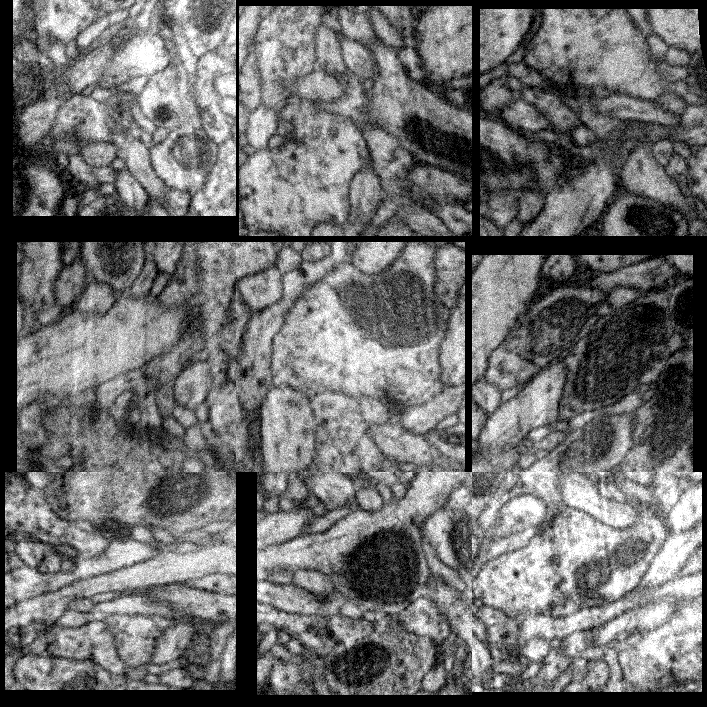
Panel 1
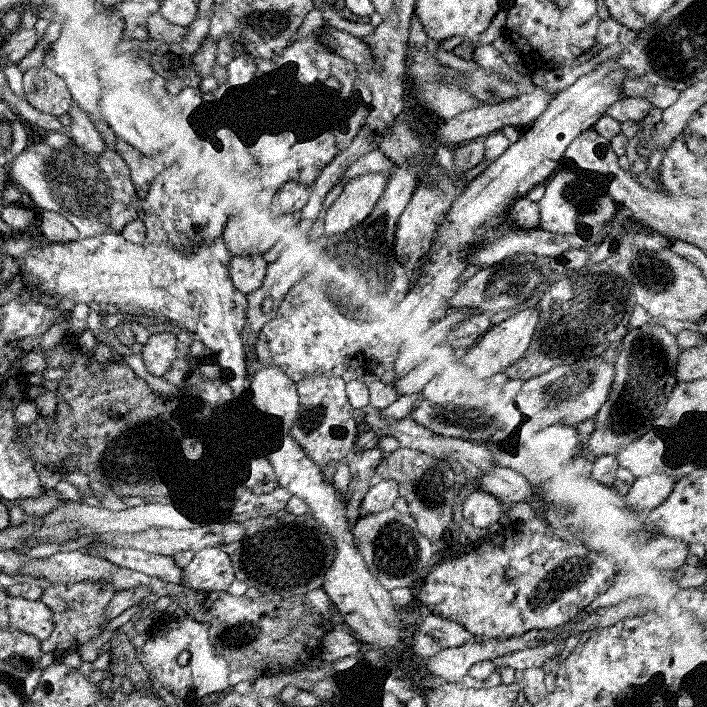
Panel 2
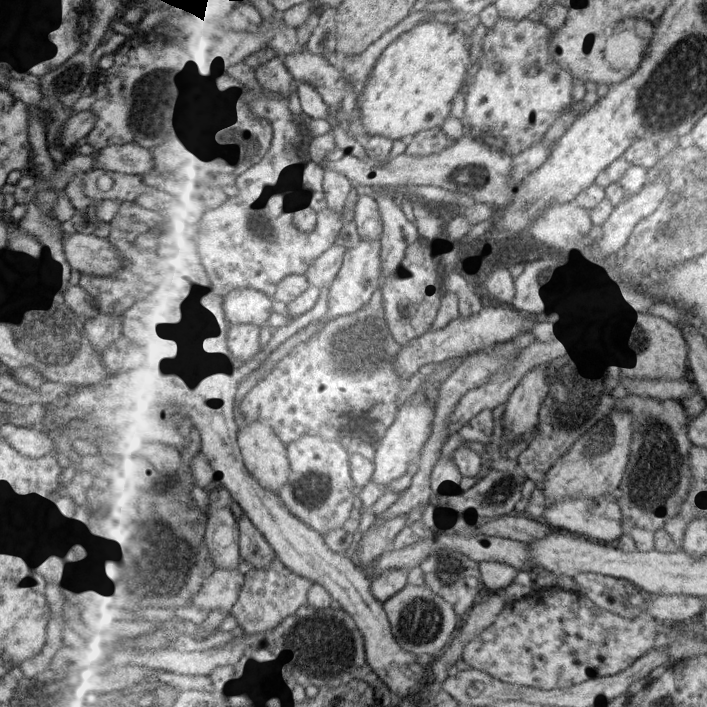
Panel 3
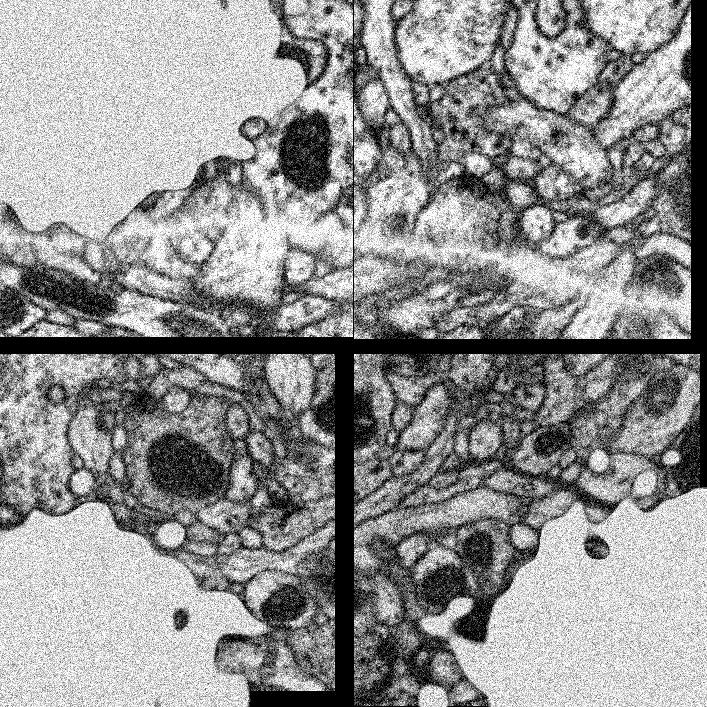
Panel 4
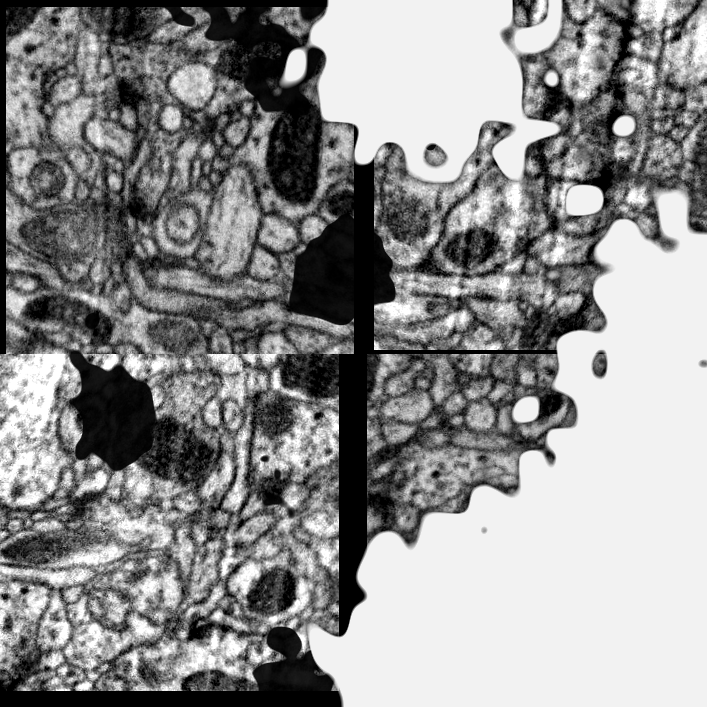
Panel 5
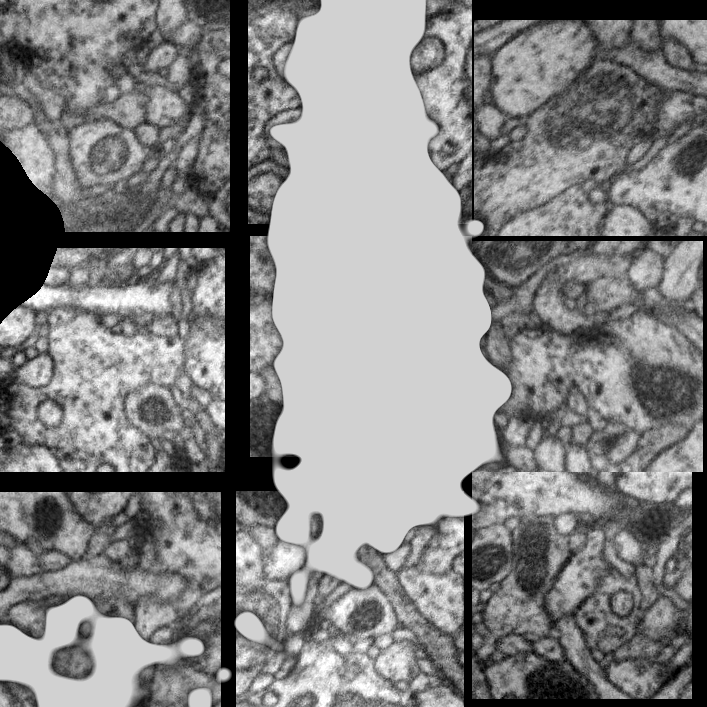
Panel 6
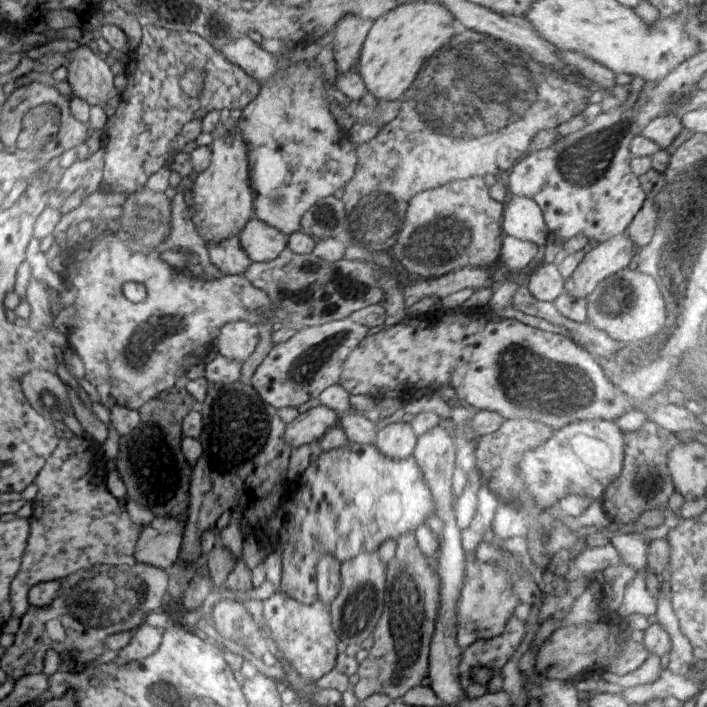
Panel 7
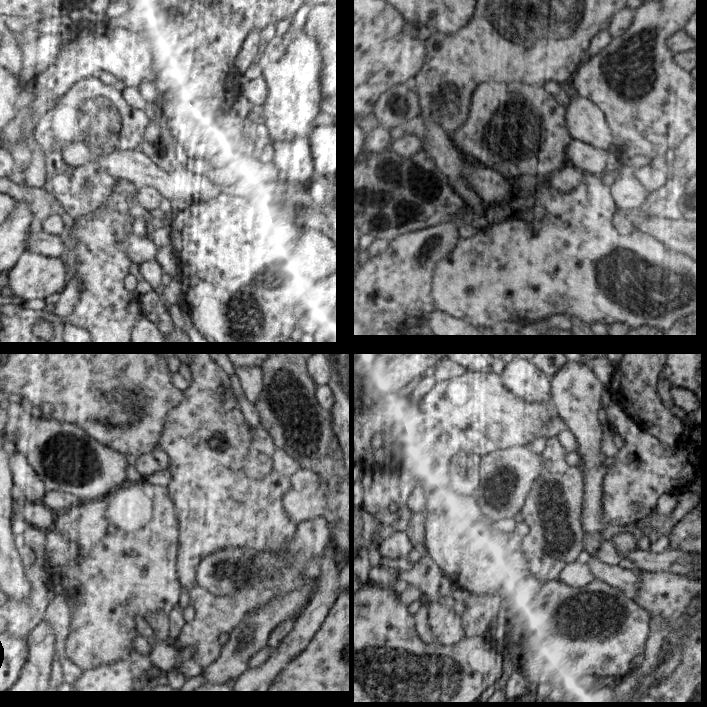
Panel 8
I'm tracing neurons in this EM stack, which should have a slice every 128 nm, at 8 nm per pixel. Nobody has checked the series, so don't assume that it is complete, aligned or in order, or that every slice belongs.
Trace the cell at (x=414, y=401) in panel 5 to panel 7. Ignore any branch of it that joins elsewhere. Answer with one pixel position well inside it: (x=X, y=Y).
(x=312, y=425)

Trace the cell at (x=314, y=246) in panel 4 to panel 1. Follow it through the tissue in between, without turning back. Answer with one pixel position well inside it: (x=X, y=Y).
(x=252, y=251)

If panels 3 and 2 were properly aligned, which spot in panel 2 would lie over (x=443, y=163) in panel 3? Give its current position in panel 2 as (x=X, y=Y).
(x=477, y=80)

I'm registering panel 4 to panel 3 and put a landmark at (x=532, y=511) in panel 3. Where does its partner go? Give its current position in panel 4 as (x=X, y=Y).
(x=571, y=472)

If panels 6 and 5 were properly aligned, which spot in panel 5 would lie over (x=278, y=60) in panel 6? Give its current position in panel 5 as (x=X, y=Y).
(x=175, y=82)

